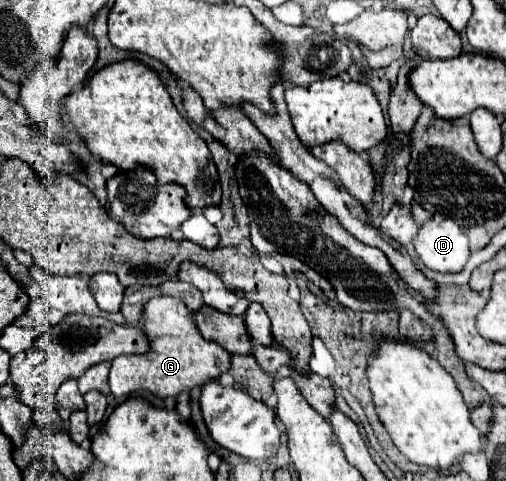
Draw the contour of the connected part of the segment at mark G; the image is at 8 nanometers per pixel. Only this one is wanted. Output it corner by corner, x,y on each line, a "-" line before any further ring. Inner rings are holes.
162,296
152,298
146,304
142,318
142,330
146,332
152,350
142,356
118,356
112,360
110,368
110,394
112,396
132,396
138,392
150,392
158,398
176,398
184,390
204,386
220,378
232,364
230,354
210,340
204,340
198,332
192,312
178,298

